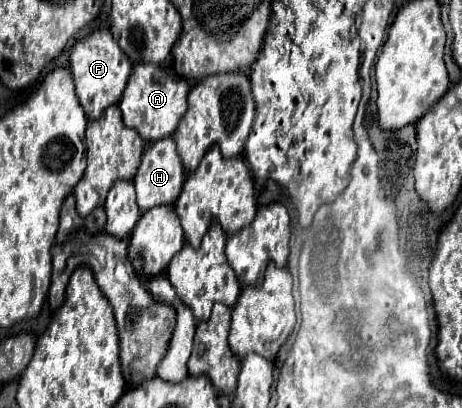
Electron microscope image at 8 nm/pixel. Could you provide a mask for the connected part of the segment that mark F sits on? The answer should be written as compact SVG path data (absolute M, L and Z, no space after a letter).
M97 29L97 31L89 33L87 37L75 41L75 45L71 47L69 65L71 65L79 101L83 105L87 117L91 117L91 119L99 119L99 115L103 113L105 107L119 103L127 77L133 67L131 61L127 61L127 57L123 57L123 51L119 49L119 45L115 45L115 37L109 29Z

